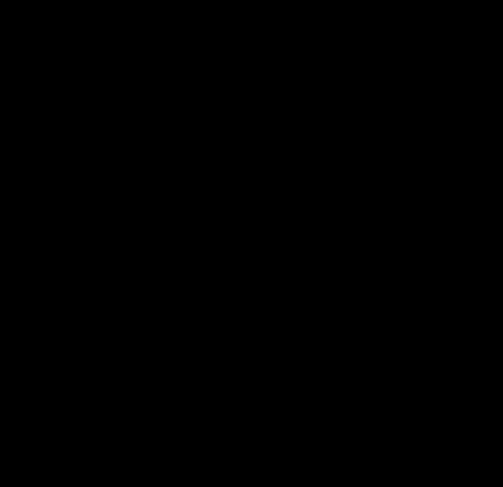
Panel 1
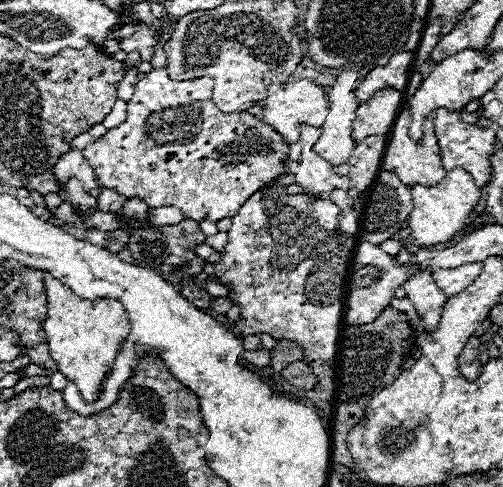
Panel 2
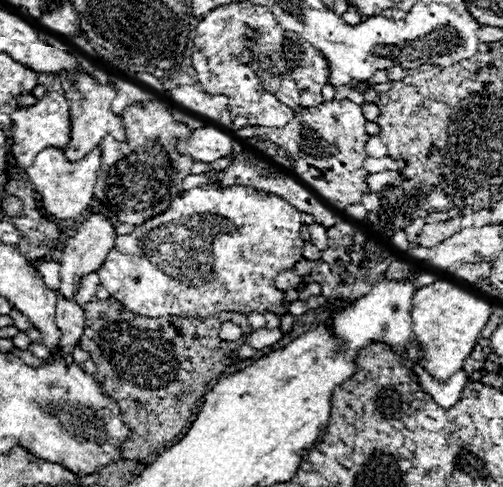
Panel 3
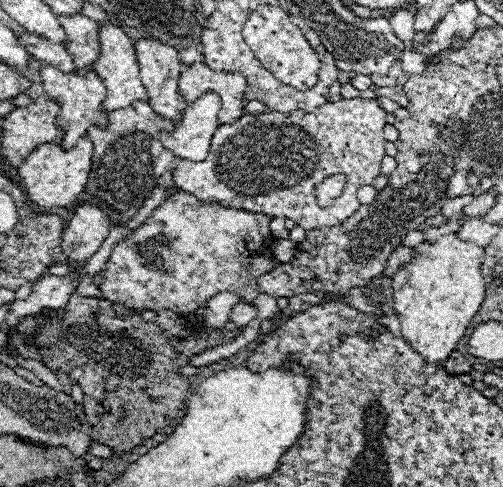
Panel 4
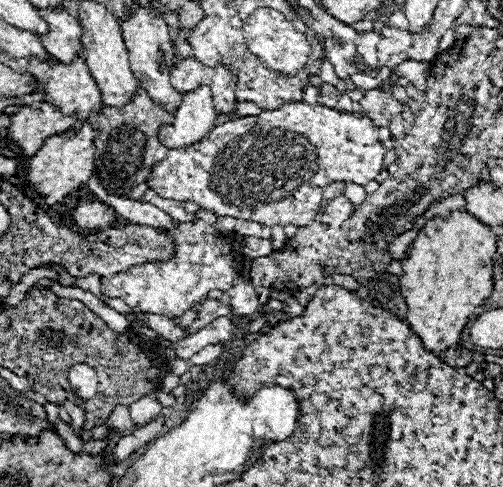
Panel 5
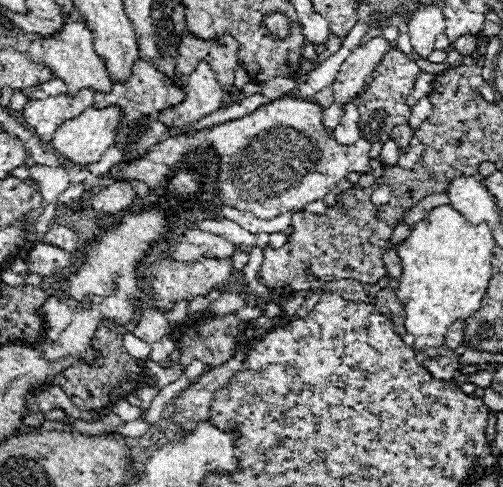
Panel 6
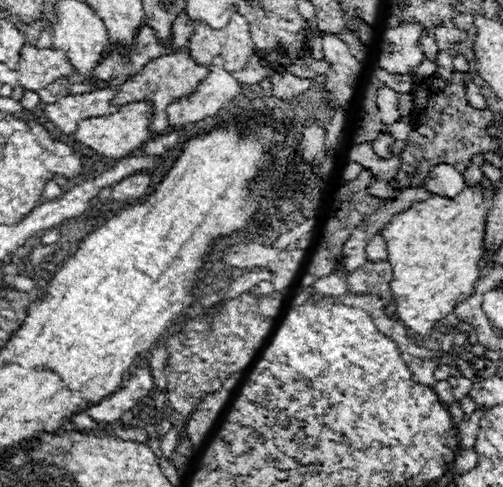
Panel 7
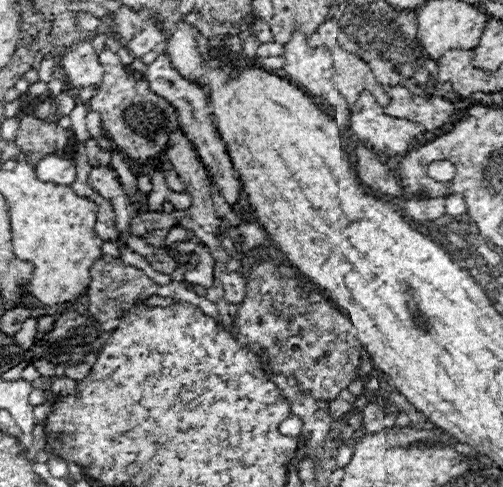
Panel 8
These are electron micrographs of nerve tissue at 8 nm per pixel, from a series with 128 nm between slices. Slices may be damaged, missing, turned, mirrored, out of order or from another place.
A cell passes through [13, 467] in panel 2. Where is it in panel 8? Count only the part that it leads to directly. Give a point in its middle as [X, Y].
[174, 407]

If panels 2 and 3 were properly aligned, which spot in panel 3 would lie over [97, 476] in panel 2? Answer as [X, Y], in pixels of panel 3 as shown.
[429, 483]

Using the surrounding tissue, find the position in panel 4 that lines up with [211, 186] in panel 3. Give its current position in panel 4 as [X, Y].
[195, 192]

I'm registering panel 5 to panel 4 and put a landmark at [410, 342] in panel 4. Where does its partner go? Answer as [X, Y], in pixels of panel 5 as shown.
[415, 336]

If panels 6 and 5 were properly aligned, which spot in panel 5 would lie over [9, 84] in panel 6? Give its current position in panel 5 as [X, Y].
[4, 90]

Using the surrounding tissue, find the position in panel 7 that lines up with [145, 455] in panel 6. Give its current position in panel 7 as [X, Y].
[167, 463]

